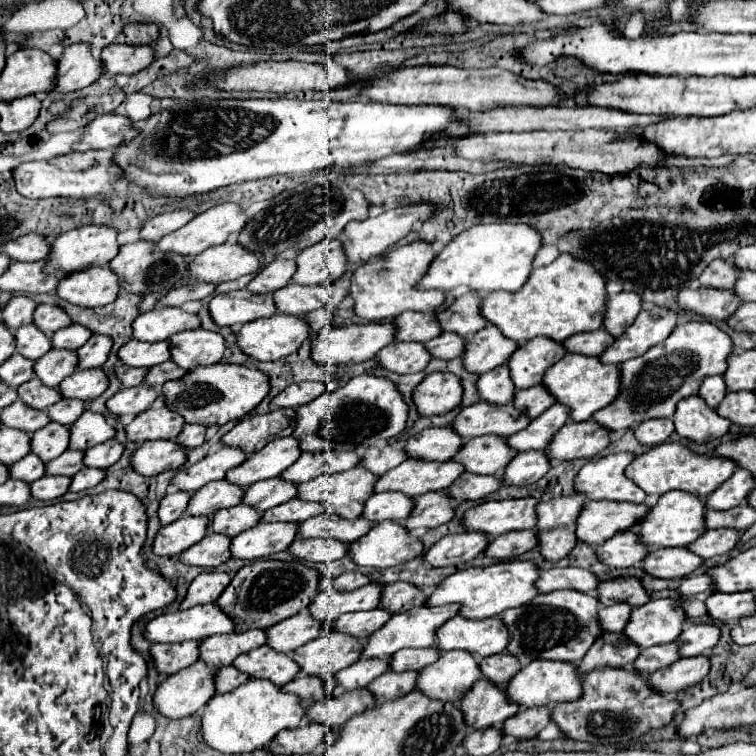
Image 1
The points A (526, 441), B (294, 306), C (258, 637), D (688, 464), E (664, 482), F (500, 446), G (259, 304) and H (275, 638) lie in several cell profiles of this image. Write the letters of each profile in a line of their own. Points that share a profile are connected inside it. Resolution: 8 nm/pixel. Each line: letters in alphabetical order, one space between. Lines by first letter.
A
B
C
D E
F
G
H

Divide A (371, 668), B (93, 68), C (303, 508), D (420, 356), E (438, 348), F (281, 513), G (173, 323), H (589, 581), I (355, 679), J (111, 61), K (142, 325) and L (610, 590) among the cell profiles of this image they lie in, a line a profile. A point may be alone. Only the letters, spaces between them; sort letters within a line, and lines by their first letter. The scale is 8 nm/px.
A I
B
C F
D
E
G K
H
J
L

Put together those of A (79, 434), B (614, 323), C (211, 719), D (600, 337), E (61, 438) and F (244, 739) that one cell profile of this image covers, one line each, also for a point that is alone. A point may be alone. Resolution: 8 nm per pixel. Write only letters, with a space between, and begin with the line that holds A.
A
B
C F
D
E

